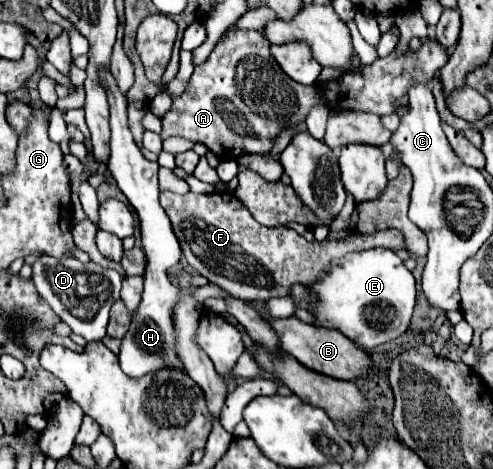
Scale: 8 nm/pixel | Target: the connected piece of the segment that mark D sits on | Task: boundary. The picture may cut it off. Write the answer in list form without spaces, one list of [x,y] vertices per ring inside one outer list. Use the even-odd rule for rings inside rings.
[[[42,255],[32,265],[32,281],[42,301],[46,301],[50,309],[70,325],[74,333],[82,335],[88,343],[104,339],[108,325],[108,311],[112,303],[120,299],[122,275],[118,271],[104,269],[102,265],[92,261],[80,263],[74,257],[58,259],[52,255]],[[84,275],[88,277],[88,281],[84,279]]]

